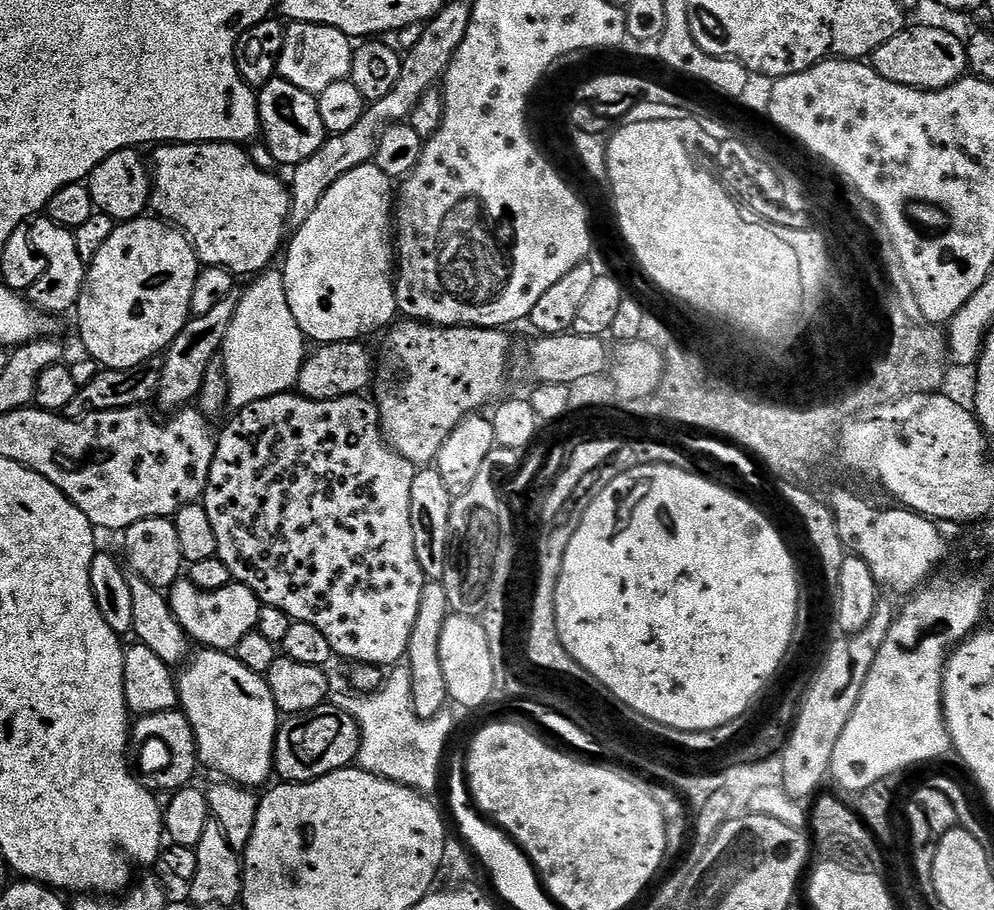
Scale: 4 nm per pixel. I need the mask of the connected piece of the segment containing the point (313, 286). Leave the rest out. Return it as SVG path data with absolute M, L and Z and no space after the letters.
M369 162L350 170L350 174L342 174L326 194L322 194L322 202L314 206L314 214L306 218L302 227L291 233L288 244L288 257L284 260L282 271L284 273L284 285L286 286L286 302L290 302L290 311L294 314L294 322L304 331L309 341L316 340L317 345L333 344L334 342L346 342L347 340L363 341L364 336L371 332L387 329L397 319L396 307L396 282L394 279L394 180L393 177L382 174L374 162Z

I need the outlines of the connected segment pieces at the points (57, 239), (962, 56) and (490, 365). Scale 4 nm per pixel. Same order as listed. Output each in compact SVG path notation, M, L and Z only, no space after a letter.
M41 214L28 224L28 233L34 250L38 250L42 258L46 258L46 270L42 270L42 278L38 278L38 282L34 282L34 286L28 288L28 303L45 314L71 313L80 301L80 291L86 275L86 266L82 258L78 258L75 231L58 226L58 222L49 220L47 215Z
M906 26L890 42L882 42L870 57L873 70L886 82L898 82L902 86L920 88L923 92L937 92L954 82L965 79L968 72L964 40L944 28Z
M407 318L393 323L386 332L388 348L404 371L404 381L378 400L380 429L384 431L388 445L411 464L431 465L438 450L442 450L442 442L446 442L450 430L454 430L462 418L479 413L484 407L487 409L505 395L504 379L508 376L508 355L512 352L512 340L508 334L499 328L442 328L438 324Z

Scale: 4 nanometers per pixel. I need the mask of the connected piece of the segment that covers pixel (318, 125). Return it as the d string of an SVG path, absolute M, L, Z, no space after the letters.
M273 78L258 92L260 132L268 143L268 152L280 164L295 166L306 162L324 144L326 133L322 126L322 114L318 114L316 96L306 90L298 90L290 82Z

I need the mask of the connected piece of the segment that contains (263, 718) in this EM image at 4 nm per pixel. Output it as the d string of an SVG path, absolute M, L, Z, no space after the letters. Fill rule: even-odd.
M205 648L199 649L198 651L200 652L197 655L195 653L183 667L182 671L184 672L182 674L179 673L177 679L177 699L181 711L187 717L196 735L196 755L199 763L203 765L203 767L205 764L210 771L217 772L217 774L220 775L217 777L223 778L227 783L238 784L240 787L249 790L263 789L265 785L269 783L267 780L270 778L273 779L274 776L274 769L276 766L276 733L279 731L280 725L280 711L277 704L274 702L273 692L269 688L268 681L261 673L254 672L250 670L249 667L244 666L242 662L238 662L233 653L214 651Z

